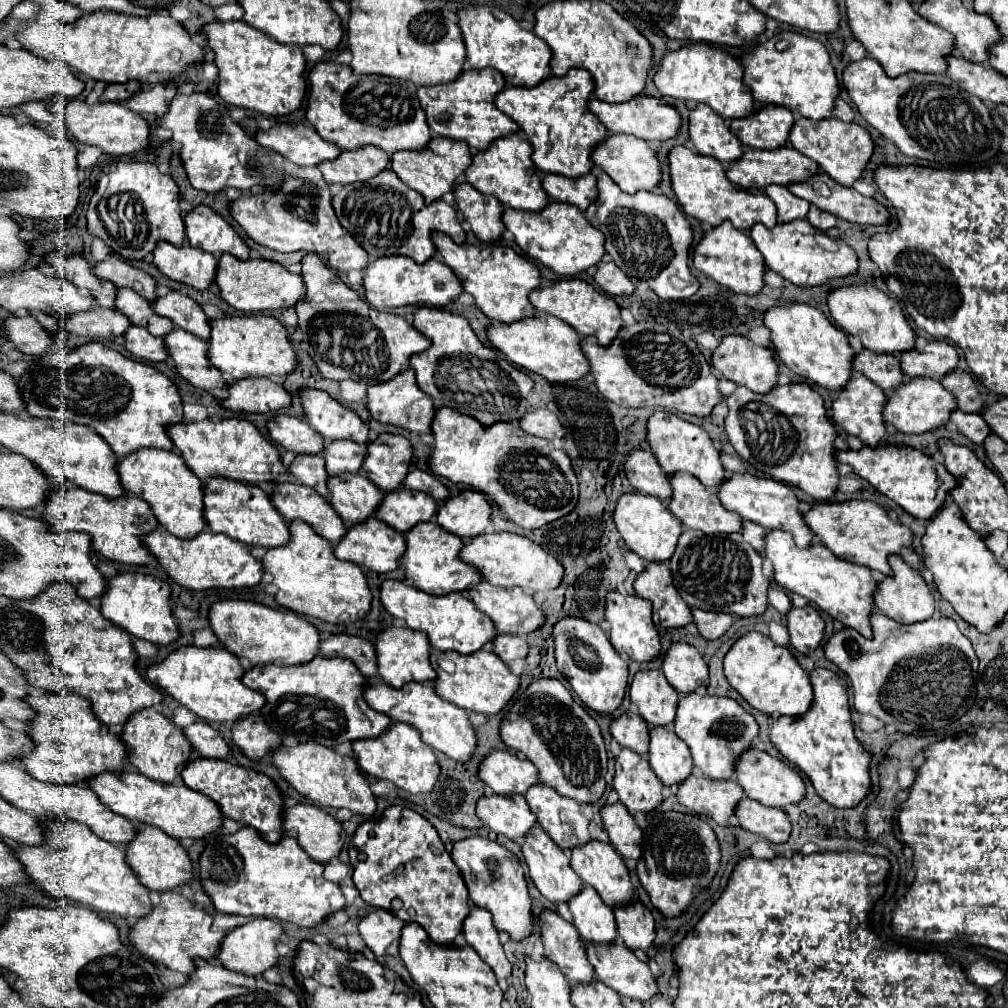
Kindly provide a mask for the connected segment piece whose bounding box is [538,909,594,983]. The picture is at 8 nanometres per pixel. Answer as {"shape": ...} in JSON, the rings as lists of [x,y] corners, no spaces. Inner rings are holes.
{"shape":[[[544,909],[538,917],[538,923],[540,939],[544,943],[544,955],[554,961],[572,983],[590,981],[594,969],[588,965],[584,941],[580,933],[576,933],[574,925],[564,921],[552,909]]]}

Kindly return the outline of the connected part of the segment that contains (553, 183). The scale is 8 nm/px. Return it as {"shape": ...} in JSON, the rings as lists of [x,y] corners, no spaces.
{"shape":[[[590,171],[574,181],[564,175],[544,175],[542,187],[554,201],[564,201],[576,205],[580,211],[586,211],[590,203],[596,201],[596,175]]]}

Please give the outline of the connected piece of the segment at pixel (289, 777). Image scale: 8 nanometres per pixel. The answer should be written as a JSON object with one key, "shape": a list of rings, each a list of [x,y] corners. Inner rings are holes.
{"shape":[[[306,741],[294,747],[280,745],[278,749],[272,751],[272,763],[290,787],[294,787],[300,795],[322,807],[334,807],[334,809],[346,807],[360,815],[374,815],[376,811],[376,797],[372,795],[368,781],[364,779],[354,757],[338,755],[330,747]]]}

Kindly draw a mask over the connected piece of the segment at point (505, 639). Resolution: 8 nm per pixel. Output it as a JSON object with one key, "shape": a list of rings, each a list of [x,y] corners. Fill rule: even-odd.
{"shape":[[[498,633],[494,639],[492,639],[492,651],[504,661],[512,661],[512,659],[524,659],[526,653],[528,653],[528,643],[524,637],[518,637],[518,635],[504,635],[504,633]]]}

